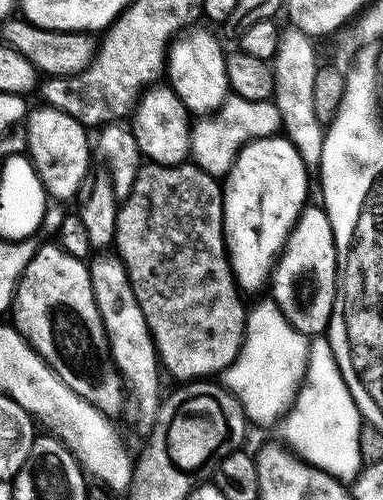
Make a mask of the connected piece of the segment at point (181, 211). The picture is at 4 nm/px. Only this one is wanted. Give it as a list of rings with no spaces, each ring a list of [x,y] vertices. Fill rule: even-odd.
[[[147,162],[140,167],[130,196],[118,209],[118,232],[114,235],[117,254],[126,267],[136,301],[150,327],[161,366],[167,372],[170,370],[178,381],[221,376],[237,361],[245,341],[248,309],[242,305],[243,296],[234,282],[226,254],[223,202],[223,184],[196,165],[165,167]]]

